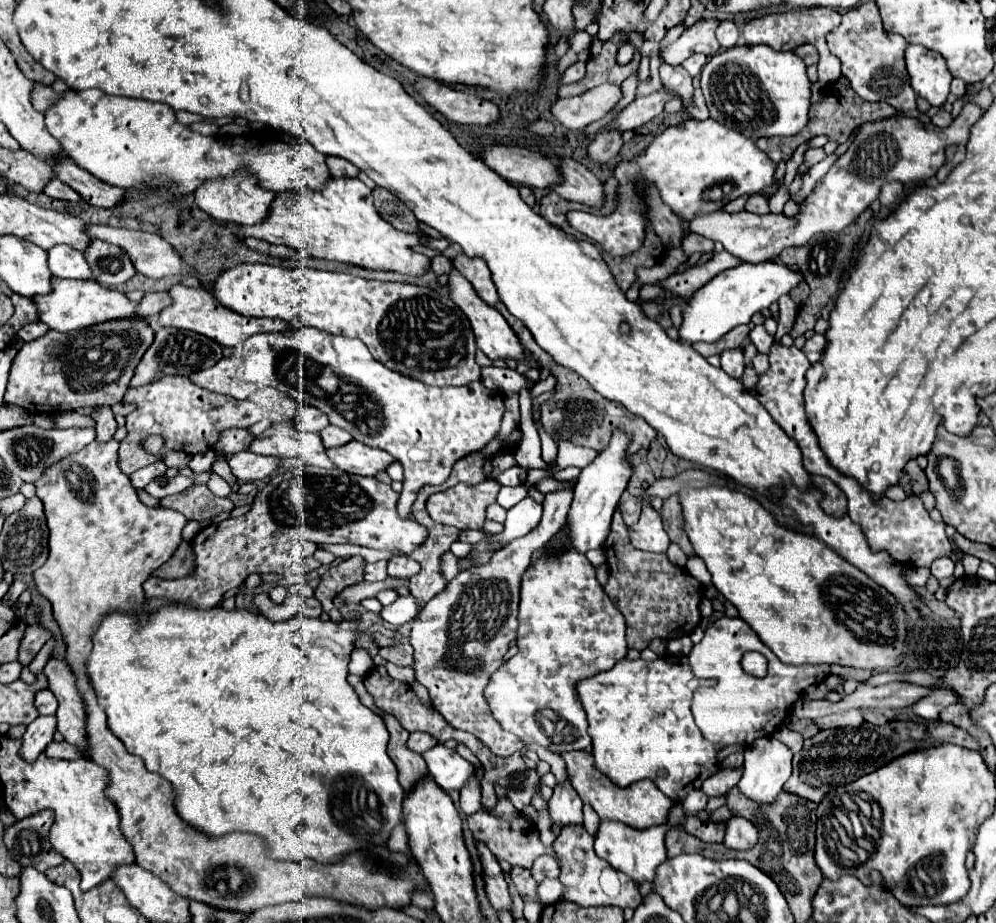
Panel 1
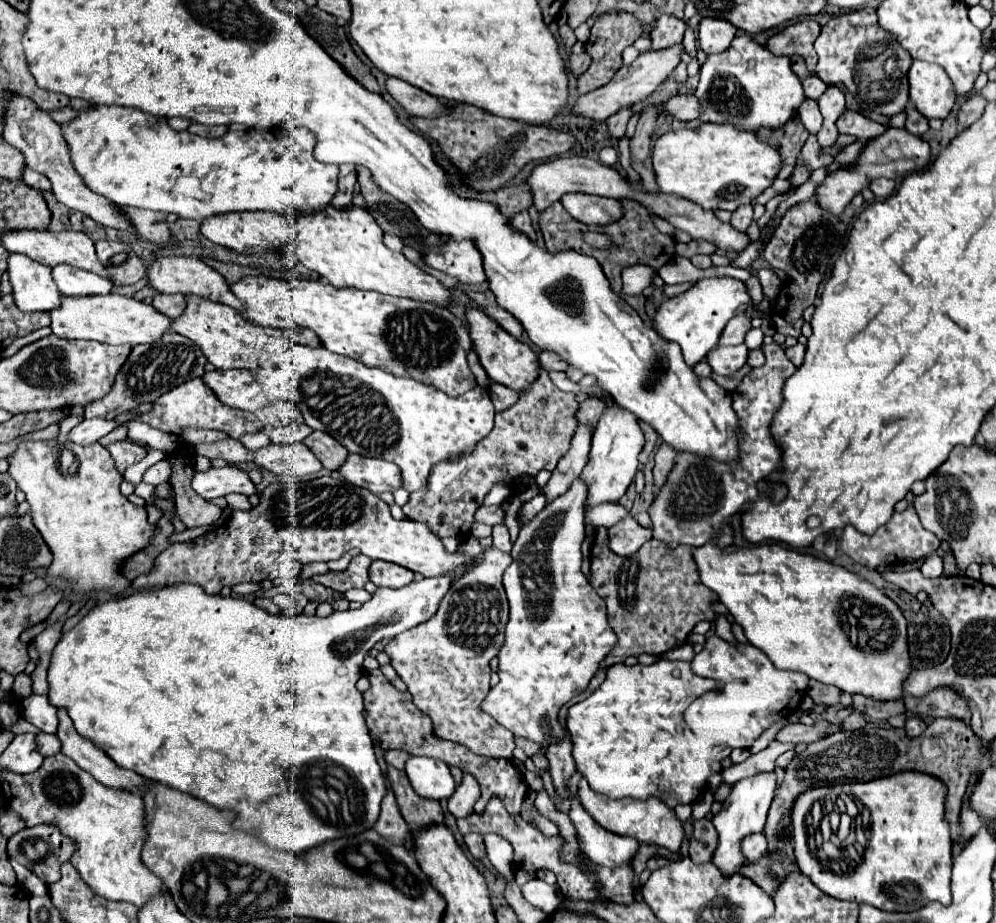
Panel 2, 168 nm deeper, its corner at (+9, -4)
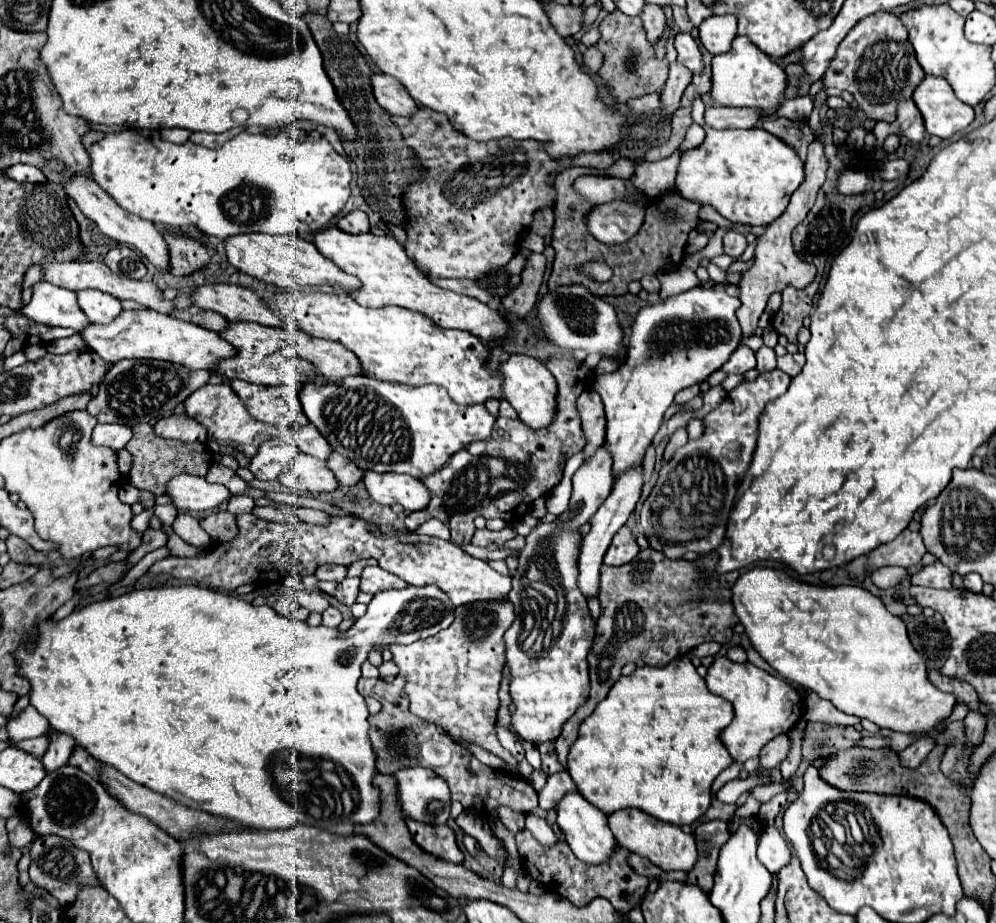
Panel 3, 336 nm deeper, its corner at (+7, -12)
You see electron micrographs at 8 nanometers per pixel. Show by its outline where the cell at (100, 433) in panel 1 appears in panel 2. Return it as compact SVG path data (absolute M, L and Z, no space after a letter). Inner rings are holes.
M167 333L161 341L151 343L151 345L135 345L131 349L127 361L119 369L111 391L105 397L89 403L85 407L85 417L115 419L121 413L137 409L141 403L153 403L155 399L159 399L167 391L171 391L173 387L177 387L185 381L191 381L195 377L203 377L205 363L207 363L207 359L201 353L201 349L191 339L181 337L177 333L171 333L171 335Z

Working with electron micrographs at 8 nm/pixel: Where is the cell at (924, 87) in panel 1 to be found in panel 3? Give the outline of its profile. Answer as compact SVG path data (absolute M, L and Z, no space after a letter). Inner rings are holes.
M925 75L913 93L929 135L947 139L973 121L973 109L959 101L943 77Z

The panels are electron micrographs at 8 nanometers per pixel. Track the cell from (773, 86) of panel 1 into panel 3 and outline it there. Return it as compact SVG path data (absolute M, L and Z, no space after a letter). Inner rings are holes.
M735 37L733 47L711 61L711 99L723 107L757 109L767 119L775 119L787 89L787 73L767 53L747 37Z

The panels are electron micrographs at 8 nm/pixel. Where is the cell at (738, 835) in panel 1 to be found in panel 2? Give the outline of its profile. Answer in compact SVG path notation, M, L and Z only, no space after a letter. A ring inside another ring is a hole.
M765 833L747 835L747 837L741 841L741 849L743 849L743 853L745 853L745 857L747 857L749 861L761 859L761 855L767 853L767 839L765 839Z

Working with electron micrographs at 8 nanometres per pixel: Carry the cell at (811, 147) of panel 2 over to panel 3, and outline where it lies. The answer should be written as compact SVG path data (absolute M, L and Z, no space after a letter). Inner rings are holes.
M887 11L873 13L863 17L837 45L835 57L829 61L829 67L823 75L823 87L815 95L815 105L807 123L815 135L821 135L822 125L819 119L819 109L827 98L827 89L837 87L849 91L859 109L873 121L893 123L897 119L899 101L911 99L915 87L923 79L923 69L915 59L915 51L907 43L907 29L899 23L899 17Z

